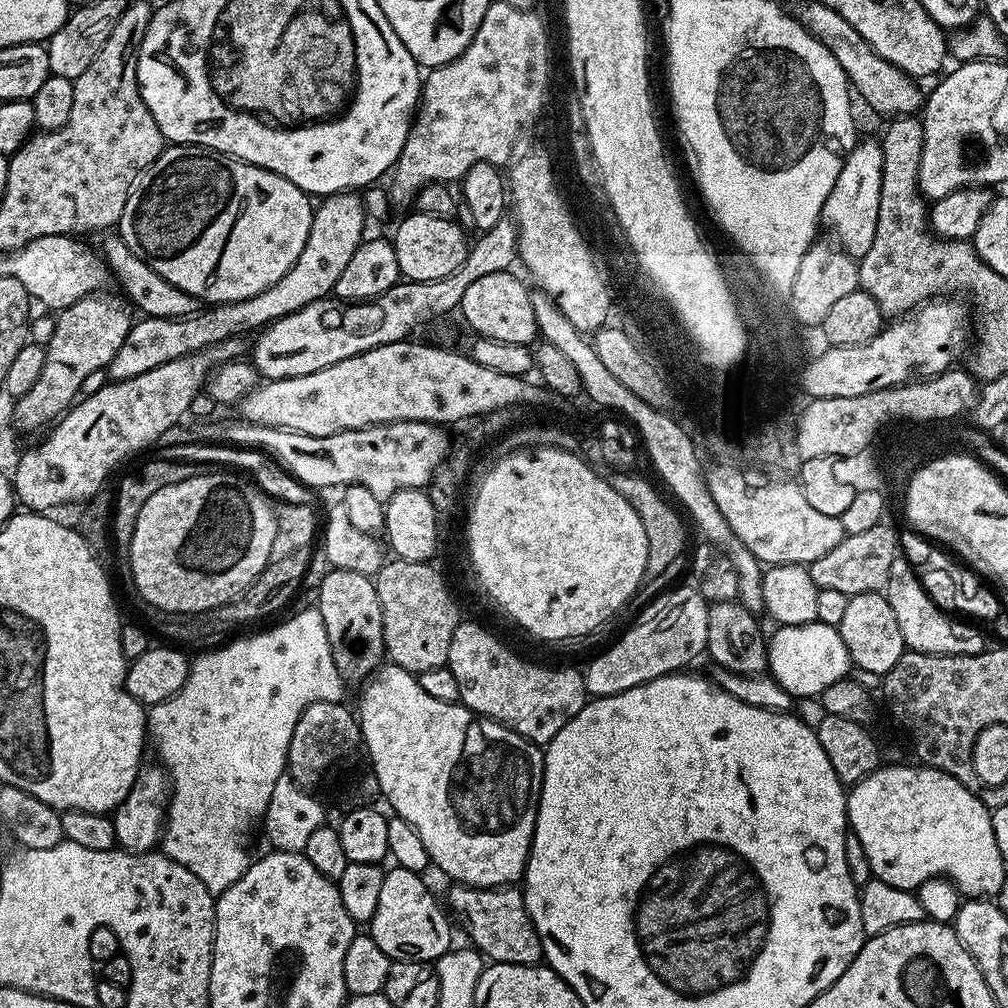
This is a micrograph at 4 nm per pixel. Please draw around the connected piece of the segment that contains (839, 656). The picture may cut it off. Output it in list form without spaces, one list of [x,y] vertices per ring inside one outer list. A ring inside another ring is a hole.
[[[813,622],[810,624],[785,624],[775,630],[777,632],[773,636],[771,633],[770,639],[767,641],[767,671],[772,679],[777,680],[793,698],[800,698],[800,696],[819,697],[820,692],[826,690],[828,686],[849,675],[850,661],[848,651],[846,650],[846,642],[842,642],[840,637],[839,627]]]

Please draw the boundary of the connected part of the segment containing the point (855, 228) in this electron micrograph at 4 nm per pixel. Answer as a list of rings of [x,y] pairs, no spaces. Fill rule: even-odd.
[[[876,138],[863,140],[853,144],[845,156],[841,177],[834,182],[834,190],[830,190],[820,212],[823,227],[828,227],[840,239],[837,240],[839,247],[853,258],[864,256],[870,250],[874,233],[878,231],[878,202],[882,202],[882,146]],[[852,176],[860,177],[855,180]],[[864,176],[872,176],[872,180]]]

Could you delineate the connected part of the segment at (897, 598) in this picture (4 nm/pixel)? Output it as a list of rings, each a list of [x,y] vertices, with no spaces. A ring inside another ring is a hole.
[[[898,554],[894,558],[882,595],[890,602],[894,618],[898,618],[898,630],[902,630],[905,649],[939,656],[977,656],[985,651],[983,634],[968,624],[955,624],[951,615],[927,596],[917,569],[905,555]]]

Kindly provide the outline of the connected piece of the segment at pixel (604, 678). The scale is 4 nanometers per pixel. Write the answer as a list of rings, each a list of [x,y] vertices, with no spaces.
[[[695,586],[675,588],[661,592],[648,602],[636,625],[589,662],[584,672],[589,697],[613,696],[659,676],[671,676],[687,669],[684,667],[691,660],[705,655],[709,601]]]

